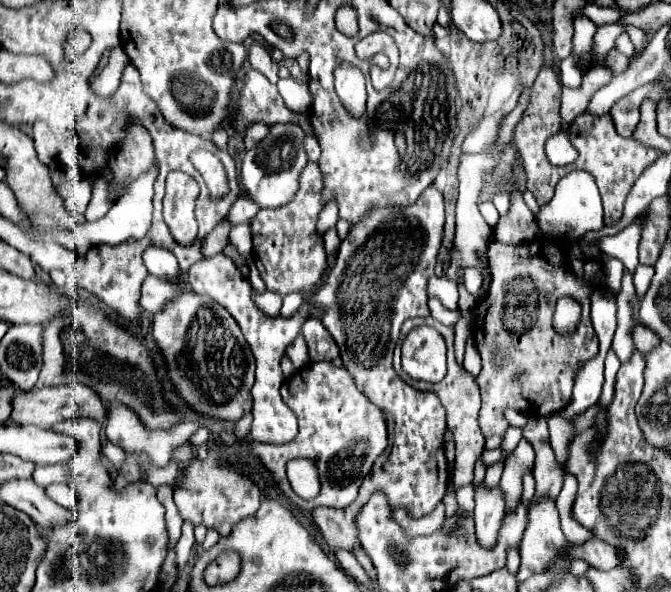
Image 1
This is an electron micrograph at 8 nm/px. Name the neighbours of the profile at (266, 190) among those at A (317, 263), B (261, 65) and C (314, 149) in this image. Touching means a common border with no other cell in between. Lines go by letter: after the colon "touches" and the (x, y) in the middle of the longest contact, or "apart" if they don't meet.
A: touches (296, 192)
B: apart
C: touches (304, 148)

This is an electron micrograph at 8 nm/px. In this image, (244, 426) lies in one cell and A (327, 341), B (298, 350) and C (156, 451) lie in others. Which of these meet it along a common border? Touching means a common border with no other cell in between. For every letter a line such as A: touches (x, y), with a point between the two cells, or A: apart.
A: touches (324, 360)
B: touches (303, 366)
C: apart

